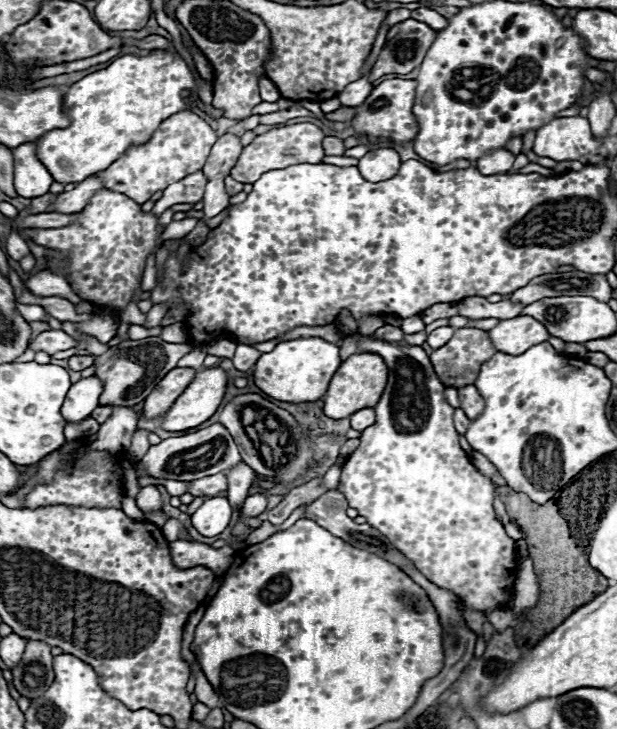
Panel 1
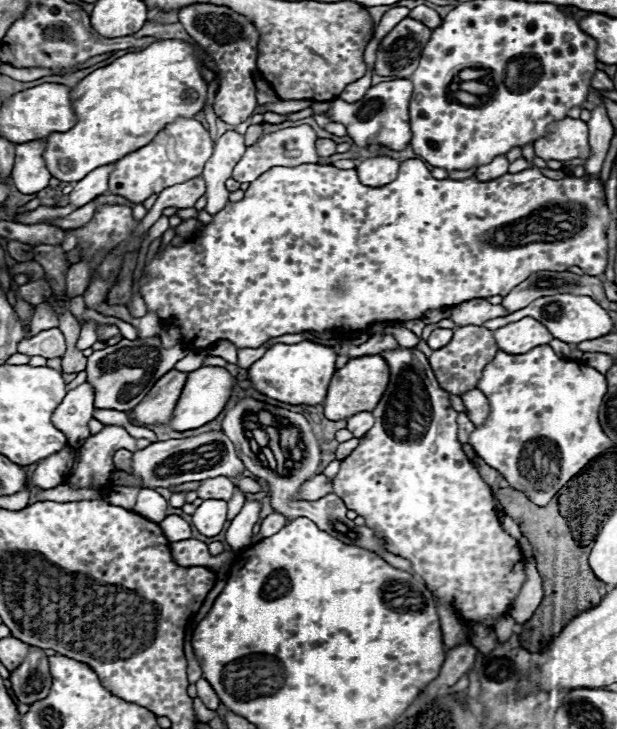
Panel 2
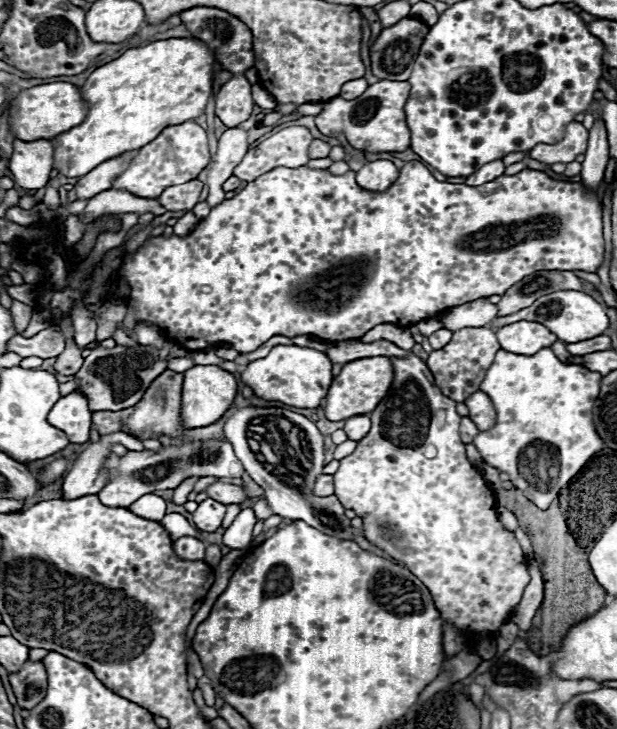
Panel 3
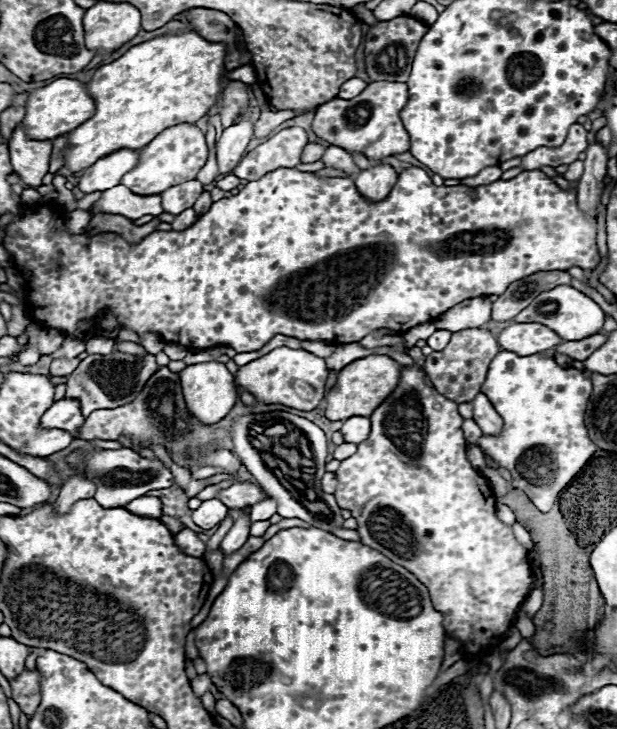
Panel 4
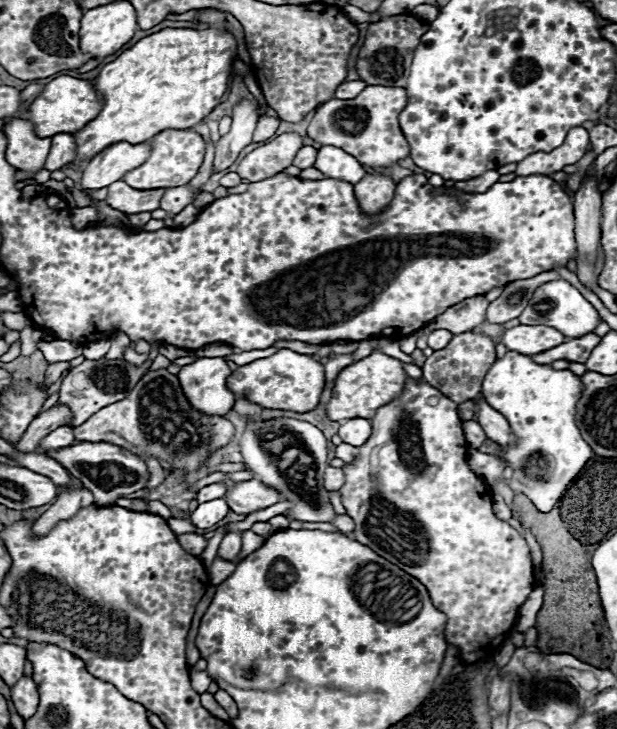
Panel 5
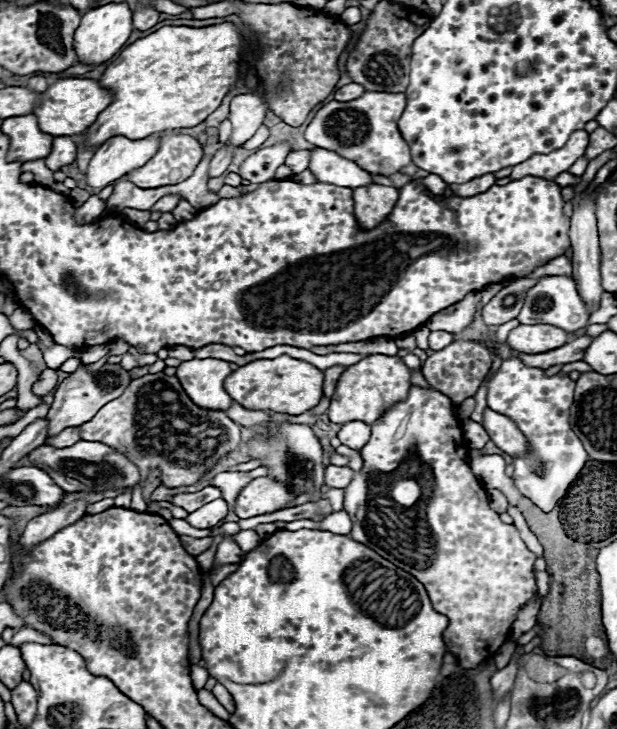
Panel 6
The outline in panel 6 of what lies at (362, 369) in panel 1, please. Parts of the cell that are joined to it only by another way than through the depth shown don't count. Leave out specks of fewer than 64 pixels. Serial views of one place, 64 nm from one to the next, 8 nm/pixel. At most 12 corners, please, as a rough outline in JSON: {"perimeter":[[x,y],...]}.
{"perimeter":[[396,356],[348,366],[328,416],[374,422],[410,390]]}

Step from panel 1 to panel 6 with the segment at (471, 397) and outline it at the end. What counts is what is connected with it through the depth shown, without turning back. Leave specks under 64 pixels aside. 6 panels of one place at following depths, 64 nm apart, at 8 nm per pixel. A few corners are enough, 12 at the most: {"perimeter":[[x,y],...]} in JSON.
{"perimeter":[[486,408],[484,428],[506,454],[526,452],[524,434],[504,414]]}

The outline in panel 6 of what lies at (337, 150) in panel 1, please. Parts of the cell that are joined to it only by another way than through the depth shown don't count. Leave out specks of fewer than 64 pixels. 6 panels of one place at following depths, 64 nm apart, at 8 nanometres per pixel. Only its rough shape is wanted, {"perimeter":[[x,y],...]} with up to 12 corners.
{"perimeter":[[294,150],[286,164],[294,174],[310,164],[310,150]]}

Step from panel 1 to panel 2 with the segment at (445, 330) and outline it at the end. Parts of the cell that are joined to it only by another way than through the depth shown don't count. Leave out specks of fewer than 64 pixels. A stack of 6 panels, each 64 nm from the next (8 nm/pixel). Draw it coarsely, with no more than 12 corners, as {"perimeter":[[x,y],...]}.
{"perimeter":[[436,328],[428,338],[432,350],[446,346],[452,338],[450,328]]}

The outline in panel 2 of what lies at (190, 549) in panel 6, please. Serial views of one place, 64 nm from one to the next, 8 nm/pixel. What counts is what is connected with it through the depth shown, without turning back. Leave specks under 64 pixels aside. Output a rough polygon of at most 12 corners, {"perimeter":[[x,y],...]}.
{"perimeter":[[194,538],[172,542],[180,566],[206,566],[214,572],[234,556],[212,556],[208,544]]}

